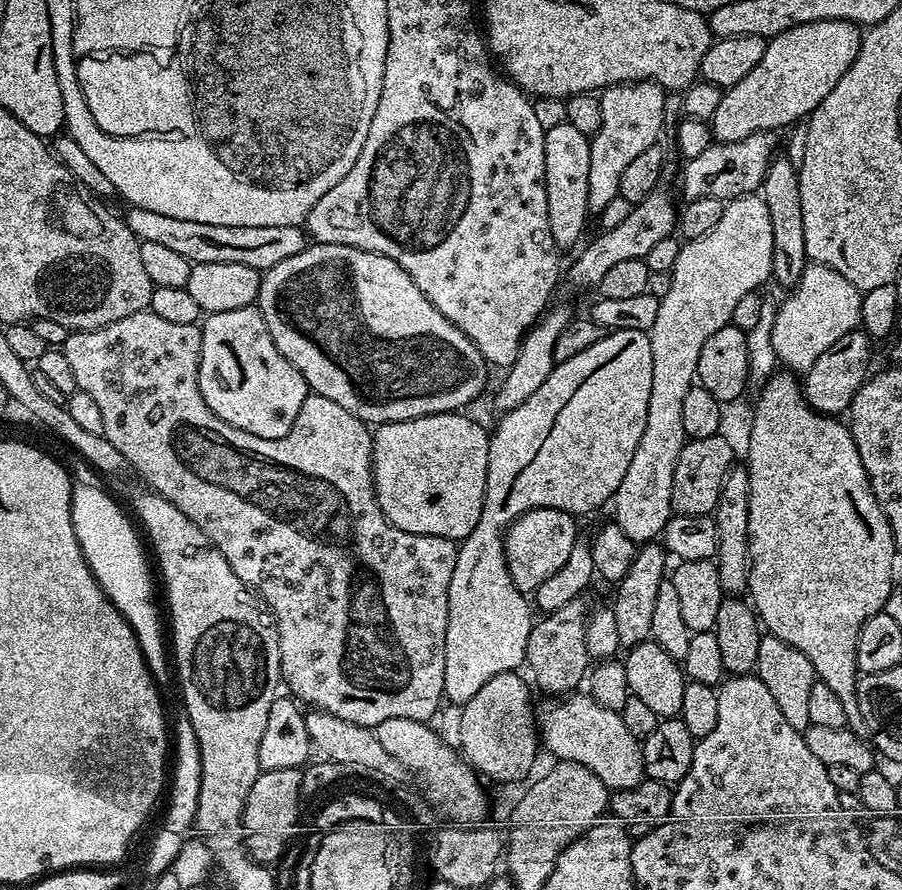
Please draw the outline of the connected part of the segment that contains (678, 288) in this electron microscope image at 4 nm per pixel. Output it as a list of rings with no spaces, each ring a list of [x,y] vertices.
[[[763,195],[739,196],[725,203],[722,218],[710,234],[702,238],[687,241],[681,247],[677,261],[670,271],[672,282],[670,292],[660,298],[658,319],[655,320],[650,338],[650,358],[652,359],[652,381],[650,382],[650,406],[646,410],[646,430],[642,430],[642,439],[638,441],[638,450],[634,450],[634,459],[622,478],[614,497],[616,516],[614,522],[637,546],[655,541],[663,533],[666,522],[674,514],[672,507],[672,487],[674,470],[678,454],[684,449],[686,437],[682,430],[682,401],[687,392],[694,387],[698,354],[702,354],[702,345],[710,334],[722,330],[732,322],[734,306],[746,298],[746,294],[763,289],[764,283],[772,280],[772,259],[774,258],[774,230],[770,230],[770,210],[766,210]]]

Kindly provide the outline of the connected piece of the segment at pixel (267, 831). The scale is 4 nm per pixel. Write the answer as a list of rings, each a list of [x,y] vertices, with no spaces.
[[[301,769],[261,771],[260,777],[250,786],[250,794],[244,807],[244,846],[249,856],[265,866],[272,866],[279,861],[289,847],[288,839],[292,836],[292,827],[300,816],[302,801]]]

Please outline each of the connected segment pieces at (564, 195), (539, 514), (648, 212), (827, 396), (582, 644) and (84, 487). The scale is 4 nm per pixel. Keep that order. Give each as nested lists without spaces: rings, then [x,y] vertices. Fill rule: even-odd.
[[[559,122],[544,133],[546,150],[546,206],[550,218],[550,234],[561,249],[581,243],[580,235],[588,224],[590,209],[590,146],[591,139],[575,126]]]
[[[535,508],[522,514],[509,526],[504,534],[504,557],[506,566],[510,570],[510,578],[518,591],[525,594],[535,593],[536,588],[542,586],[542,582],[546,582],[546,578],[550,578],[550,574],[558,574],[558,570],[562,570],[562,566],[566,566],[566,558],[570,558],[570,550],[574,550],[574,546],[578,542],[576,524],[578,524],[577,517],[572,516],[569,512],[553,508]]]
[[[665,190],[651,192],[642,198],[640,204],[633,204],[630,215],[614,230],[601,231],[588,245],[585,243],[579,249],[576,261],[567,265],[566,280],[576,288],[595,289],[602,282],[602,274],[607,274],[617,262],[626,262],[626,258],[645,259],[655,245],[667,236],[673,235],[678,228],[678,204],[672,201],[672,196]]]
[[[863,330],[842,334],[842,338],[838,338],[838,342],[834,342],[834,346],[825,350],[818,357],[818,362],[814,362],[814,366],[810,366],[810,370],[803,373],[804,398],[814,411],[823,412],[825,416],[839,417],[851,409],[854,394],[858,394],[858,390],[873,371],[872,344],[873,337]]]
[[[584,596],[574,598],[574,602],[566,602],[566,606],[558,606],[558,610],[541,615],[533,623],[530,638],[526,642],[526,668],[532,671],[531,679],[536,679],[535,687],[549,692],[552,698],[560,698],[565,694],[577,691],[580,683],[585,683],[590,672],[590,661],[586,650],[586,626],[590,604]]]
[[[79,483],[73,487],[72,521],[84,561],[88,563],[94,578],[107,594],[108,601],[123,614],[126,622],[130,622],[140,643],[144,659],[149,665],[157,666],[156,664],[164,660],[166,632],[165,629],[164,632],[160,629],[160,612],[156,609],[156,592],[152,589],[154,568],[150,563],[149,553],[142,543],[142,536],[137,525],[133,523],[130,516],[129,520],[127,514],[102,489],[95,488],[92,484]]]

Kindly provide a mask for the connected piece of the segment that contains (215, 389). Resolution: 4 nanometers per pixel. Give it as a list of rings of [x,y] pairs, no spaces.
[[[259,307],[222,310],[205,315],[200,330],[200,373],[202,398],[222,422],[258,438],[277,440],[290,434],[302,402],[310,389],[302,374],[274,346]]]

